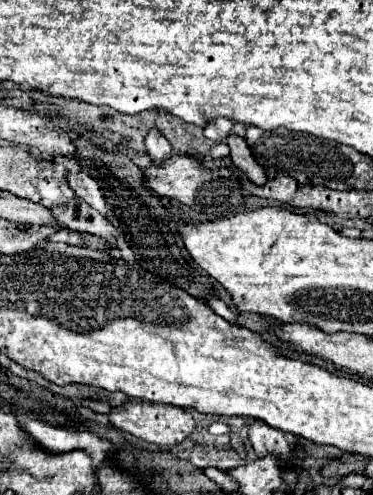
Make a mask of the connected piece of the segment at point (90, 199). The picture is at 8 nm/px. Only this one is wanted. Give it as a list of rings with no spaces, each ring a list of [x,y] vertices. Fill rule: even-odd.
[[[78,172],[78,174],[68,174],[68,184],[74,188],[76,196],[80,196],[82,200],[86,200],[86,204],[90,204],[94,210],[98,210],[104,218],[112,218],[114,212],[108,208],[100,188],[98,188],[98,182],[90,176],[86,176],[84,172]]]

